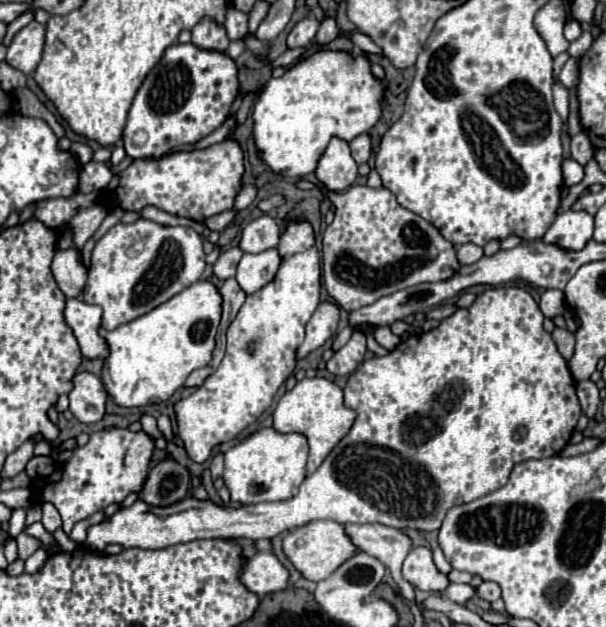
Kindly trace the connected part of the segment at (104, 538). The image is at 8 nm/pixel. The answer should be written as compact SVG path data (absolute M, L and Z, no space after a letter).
M489 288L477 296L473 306L459 308L437 328L419 338L409 336L387 356L361 362L349 376L343 394L345 406L357 414L355 424L319 470L303 480L299 494L291 500L241 508L221 508L211 500L201 502L197 498L185 498L167 508L153 508L137 500L109 516L109 520L89 526L85 548L103 552L109 544L121 544L123 548L157 550L199 538L259 540L273 538L283 530L293 530L319 518L339 524L377 522L399 530L437 530L449 508L467 504L505 486L515 464L559 454L581 416L569 366L551 340L551 334L543 330L543 314L537 302L521 288Z

